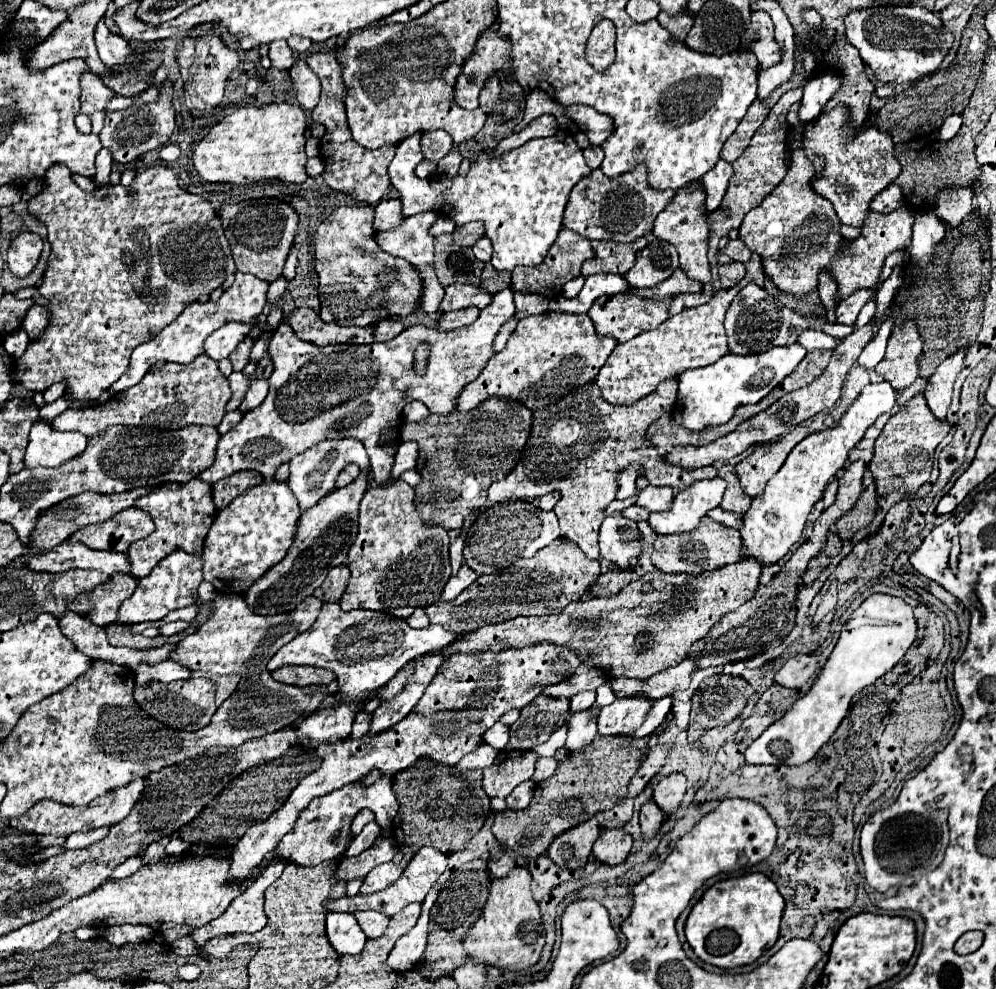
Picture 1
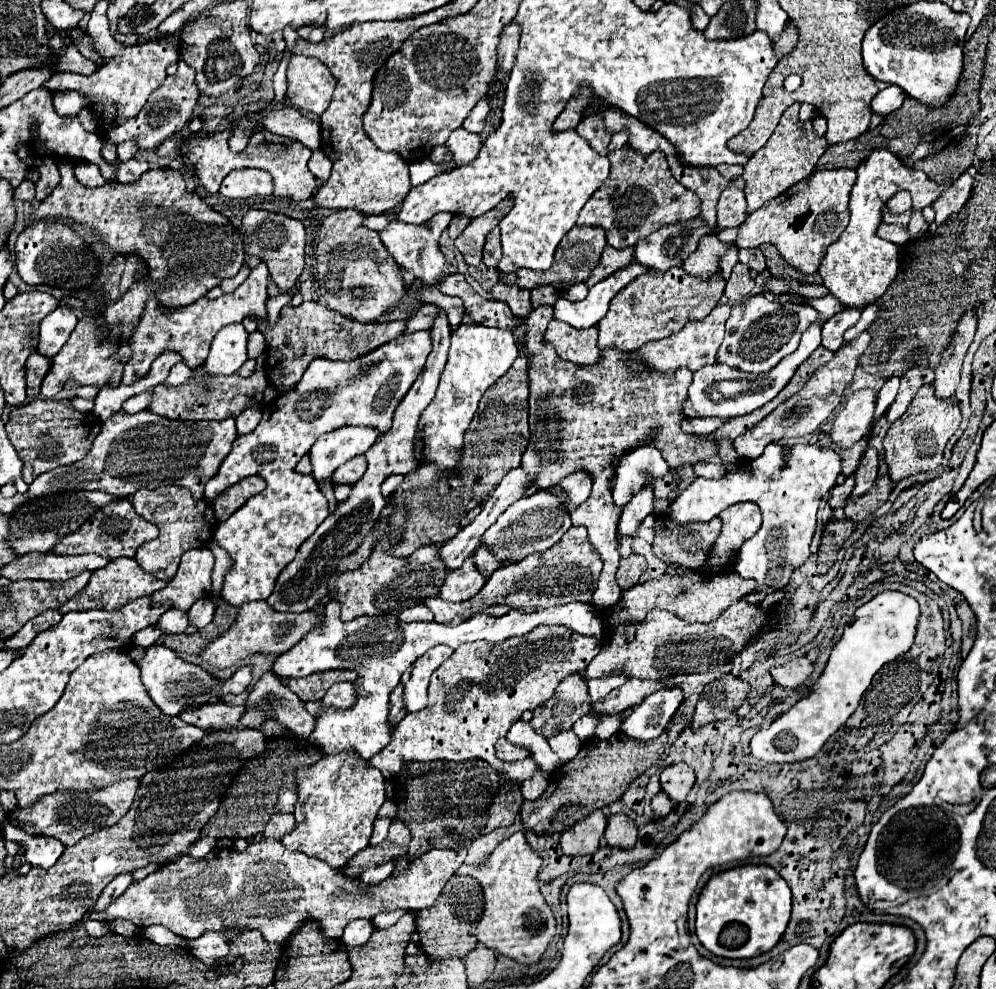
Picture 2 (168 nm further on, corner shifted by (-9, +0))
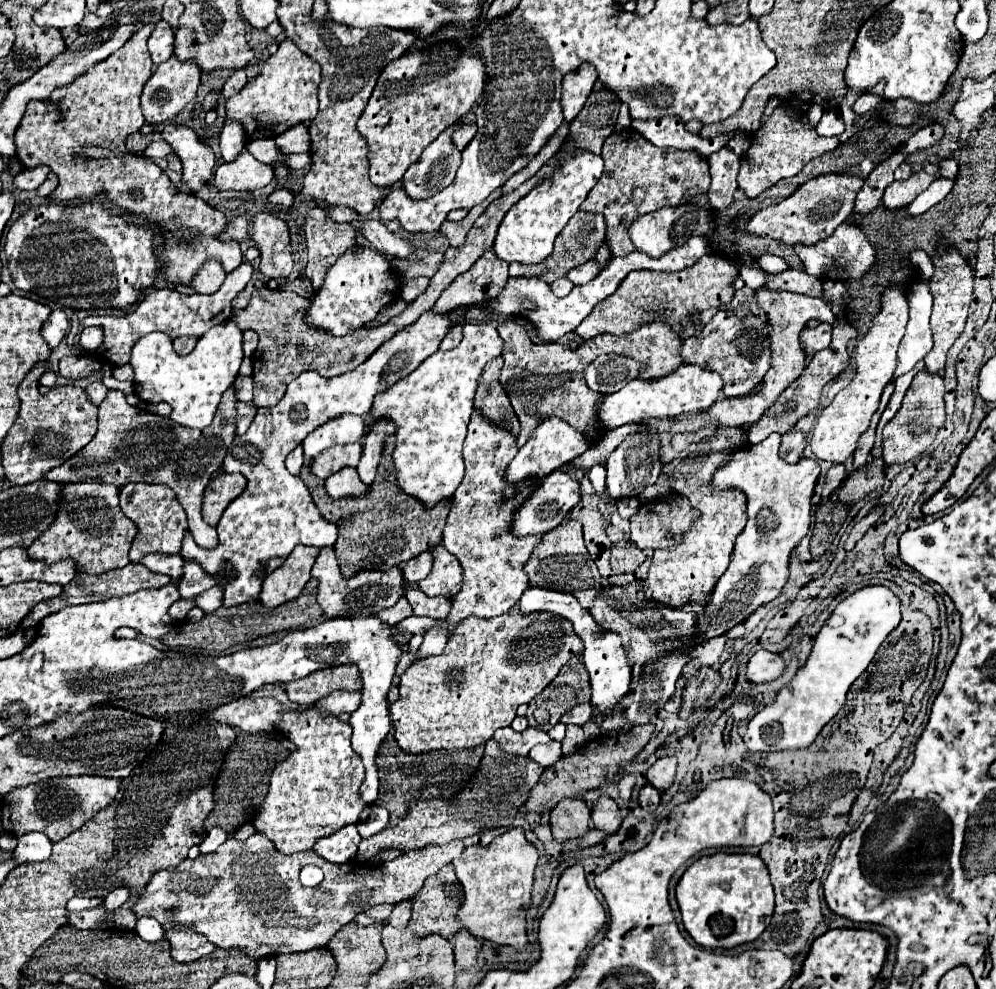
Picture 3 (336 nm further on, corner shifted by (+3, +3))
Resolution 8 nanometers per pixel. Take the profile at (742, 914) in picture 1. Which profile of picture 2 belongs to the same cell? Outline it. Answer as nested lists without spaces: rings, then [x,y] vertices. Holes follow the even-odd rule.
[[[744,864],[714,874],[698,894],[696,936],[706,950],[722,958],[754,958],[772,950],[790,920],[792,894],[770,866]]]

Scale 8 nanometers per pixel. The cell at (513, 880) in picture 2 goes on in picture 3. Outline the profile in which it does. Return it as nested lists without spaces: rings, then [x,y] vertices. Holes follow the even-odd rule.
[[[522,827],[508,829],[486,847],[466,847],[462,855],[452,861],[456,877],[464,887],[464,903],[458,911],[462,927],[482,941],[524,951],[528,947],[526,911],[532,907],[532,875],[536,861],[538,851],[526,841]]]

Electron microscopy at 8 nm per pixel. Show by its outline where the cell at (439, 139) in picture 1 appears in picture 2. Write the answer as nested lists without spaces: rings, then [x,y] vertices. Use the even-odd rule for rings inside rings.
[[[458,128],[450,134],[446,146],[454,154],[456,164],[462,166],[462,164],[470,164],[476,158],[476,154],[482,146],[482,138],[480,138],[480,134],[470,134],[464,128]]]

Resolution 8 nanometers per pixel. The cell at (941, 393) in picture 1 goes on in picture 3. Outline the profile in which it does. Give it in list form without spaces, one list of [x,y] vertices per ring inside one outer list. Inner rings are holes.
[[[940,243],[938,253],[932,261],[934,261],[934,275],[930,277],[930,291],[932,291],[932,297],[934,297],[934,307],[932,307],[930,327],[932,327],[932,335],[934,335],[934,347],[924,359],[924,363],[926,363],[924,369],[928,373],[936,375],[936,373],[942,373],[942,369],[946,365],[946,353],[964,329],[964,323],[966,323],[966,317],[968,317],[968,307],[970,307],[970,301],[972,301],[974,271],[966,263],[966,259],[960,257],[958,251],[946,251],[944,243]]]

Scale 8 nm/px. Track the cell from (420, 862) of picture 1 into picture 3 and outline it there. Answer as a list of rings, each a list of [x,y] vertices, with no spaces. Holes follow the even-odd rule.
[[[254,833],[250,835],[246,841],[236,841],[236,839],[226,839],[214,853],[206,853],[206,855],[198,855],[196,859],[184,859],[180,865],[176,867],[170,867],[170,869],[162,869],[162,871],[156,871],[152,875],[152,879],[146,883],[144,887],[144,893],[138,895],[138,901],[132,903],[132,911],[136,915],[136,919],[140,917],[152,917],[156,919],[166,931],[168,929],[192,929],[196,933],[202,933],[206,935],[214,945],[222,947],[222,949],[230,949],[230,947],[242,947],[246,949],[246,953],[252,953],[252,957],[256,959],[262,959],[262,957],[276,957],[280,953],[298,953],[298,951],[306,951],[306,949],[320,949],[320,947],[326,947],[328,941],[334,937],[334,933],[338,929],[342,929],[346,923],[350,923],[354,919],[354,913],[362,913],[374,905],[380,905],[380,903],[400,903],[400,901],[406,901],[406,899],[412,899],[416,897],[416,893],[422,889],[424,881],[432,875],[436,875],[440,871],[440,867],[448,865],[454,861],[454,857],[458,857],[462,853],[464,845],[462,841],[452,841],[448,845],[428,845],[424,849],[416,849],[416,851],[410,851],[410,853],[402,853],[400,857],[392,859],[392,861],[384,861],[382,865],[376,865],[376,863],[360,863],[360,861],[350,861],[350,863],[344,863],[344,865],[336,865],[336,863],[330,863],[326,859],[322,859],[316,851],[300,851],[300,853],[294,853],[294,855],[284,855],[280,853],[274,843],[270,839],[266,839],[266,835],[262,833]],[[304,865],[318,865],[322,871],[324,871],[324,881],[316,887],[302,887],[300,881],[298,881],[298,867],[304,867]]]

